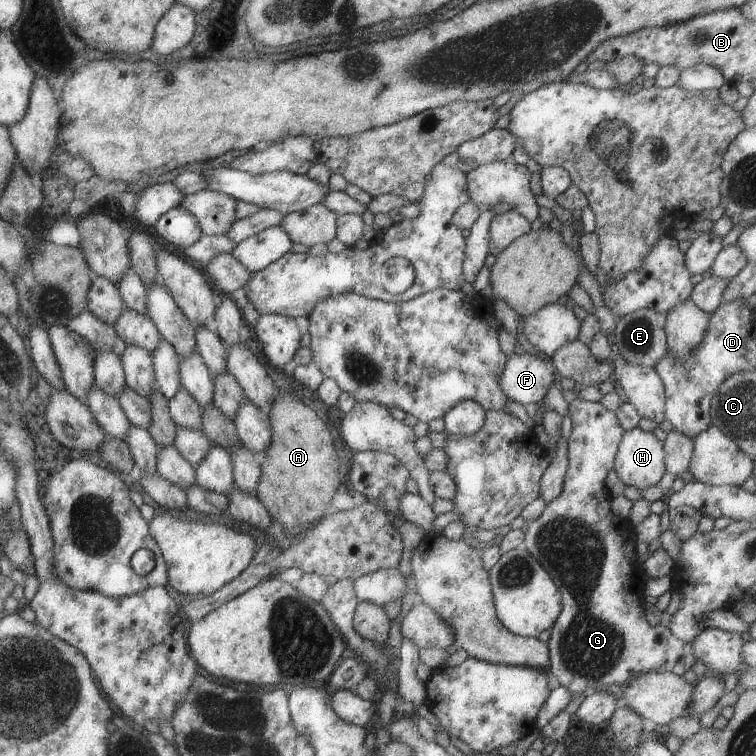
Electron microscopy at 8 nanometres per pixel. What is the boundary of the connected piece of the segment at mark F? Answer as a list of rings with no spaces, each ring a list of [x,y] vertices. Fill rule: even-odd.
[[[511,354],[499,374],[499,388],[508,399],[521,405],[537,404],[552,386],[555,372],[552,359]]]

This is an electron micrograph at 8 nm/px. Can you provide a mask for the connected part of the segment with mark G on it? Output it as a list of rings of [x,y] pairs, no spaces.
[[[573,399],[568,402],[569,416],[573,422],[567,438],[567,470],[563,476],[561,492],[547,502],[535,520],[525,523],[524,548],[539,561],[561,594],[561,610],[551,627],[546,642],[549,670],[553,683],[566,688],[571,694],[585,688],[627,684],[635,676],[656,673],[673,673],[683,676],[696,662],[692,644],[675,638],[666,626],[650,626],[645,620],[642,601],[644,585],[648,580],[635,550],[636,534],[628,517],[618,517],[611,512],[611,496],[605,488],[605,476],[614,468],[614,458],[624,430],[619,426],[613,411],[601,402]]]

